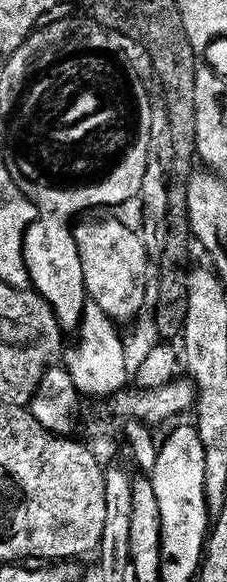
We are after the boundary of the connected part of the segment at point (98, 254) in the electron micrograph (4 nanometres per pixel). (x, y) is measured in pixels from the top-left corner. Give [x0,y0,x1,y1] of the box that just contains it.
[73,219,149,323]

